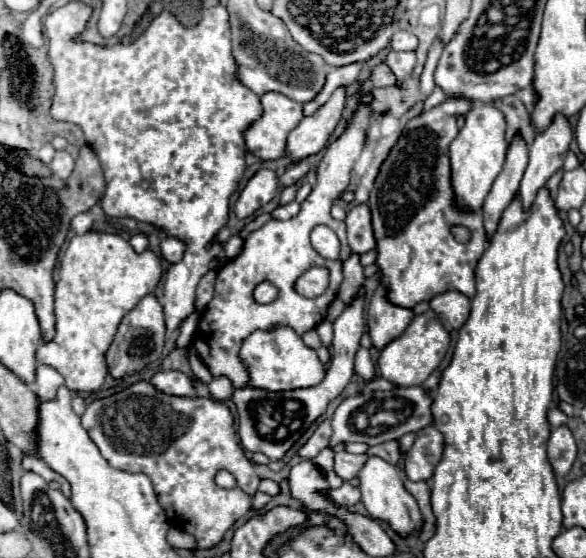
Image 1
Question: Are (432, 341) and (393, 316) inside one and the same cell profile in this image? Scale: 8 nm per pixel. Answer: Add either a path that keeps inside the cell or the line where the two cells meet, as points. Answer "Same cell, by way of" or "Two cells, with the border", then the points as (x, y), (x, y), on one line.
Two cells, with the border (380, 351), (390, 344), (392, 340), (396, 340), (398, 336), (404, 333), (404, 330), (410, 325), (415, 315)

